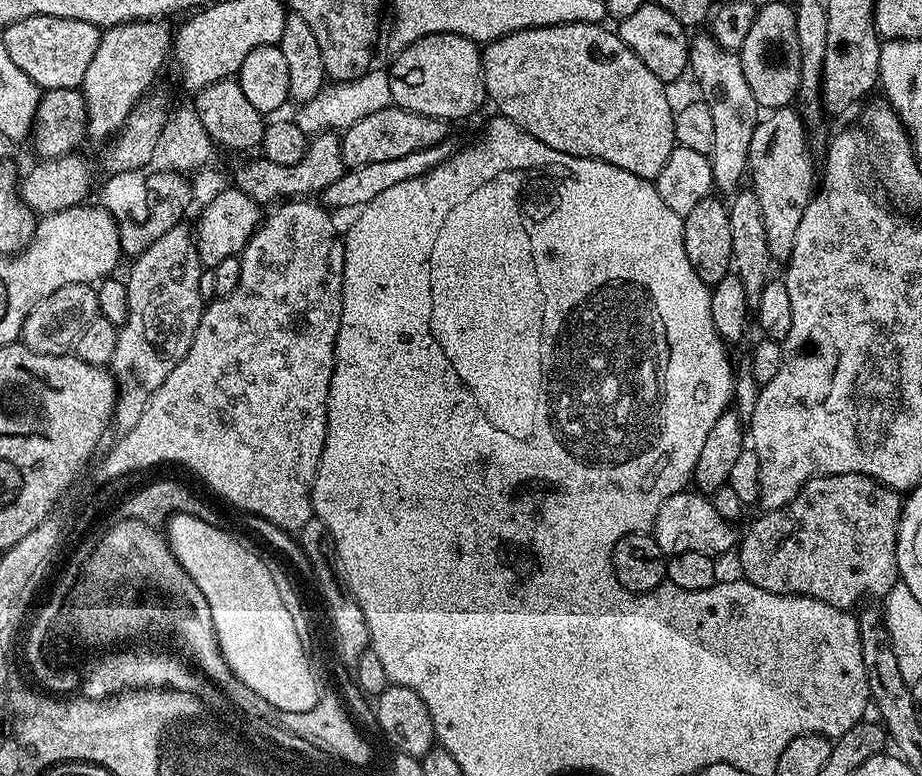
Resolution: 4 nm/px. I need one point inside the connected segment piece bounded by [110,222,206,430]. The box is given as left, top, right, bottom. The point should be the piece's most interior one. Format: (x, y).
(164, 305)

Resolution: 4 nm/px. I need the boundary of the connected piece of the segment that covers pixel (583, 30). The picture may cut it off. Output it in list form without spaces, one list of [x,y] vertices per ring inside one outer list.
[[[603,23],[599,24],[551,24],[541,28],[523,28],[517,32],[511,32],[508,36],[503,36],[497,40],[487,41],[482,48],[482,70],[484,71],[484,91],[487,99],[497,104],[499,115],[506,117],[510,122],[514,122],[526,134],[538,138],[546,146],[558,150],[562,154],[571,156],[581,156],[582,158],[594,158],[595,160],[605,160],[622,170],[630,170],[630,174],[638,174],[638,178],[655,181],[656,176],[666,166],[666,158],[677,148],[676,135],[674,134],[674,107],[668,101],[668,96],[664,93],[665,81],[659,80],[646,66],[642,66],[642,58],[633,54],[627,46],[620,41],[619,35],[608,28],[604,28]]]

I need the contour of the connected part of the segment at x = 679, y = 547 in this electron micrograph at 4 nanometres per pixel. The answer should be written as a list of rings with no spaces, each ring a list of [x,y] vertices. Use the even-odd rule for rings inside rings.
[[[685,490],[678,494],[670,494],[670,498],[666,498],[666,502],[662,502],[650,532],[656,537],[658,546],[664,551],[665,557],[686,554],[690,550],[698,550],[698,554],[715,557],[716,552],[728,552],[731,548],[733,551],[737,547],[738,532],[736,536],[736,532],[732,528],[735,528],[733,521],[722,518],[722,514],[718,514],[718,510],[714,510],[711,499],[707,495],[696,490]]]

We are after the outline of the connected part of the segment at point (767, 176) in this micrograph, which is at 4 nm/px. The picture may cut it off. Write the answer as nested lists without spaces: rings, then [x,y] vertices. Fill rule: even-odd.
[[[795,107],[778,108],[769,111],[761,119],[754,130],[754,138],[750,138],[750,158],[748,159],[747,175],[752,176],[750,190],[757,196],[761,206],[762,219],[765,222],[766,240],[769,243],[769,253],[773,261],[787,261],[794,250],[794,240],[798,238],[798,224],[802,222],[802,214],[809,200],[814,195],[818,184],[818,168],[812,165],[812,148],[808,145],[808,132],[801,113]]]

